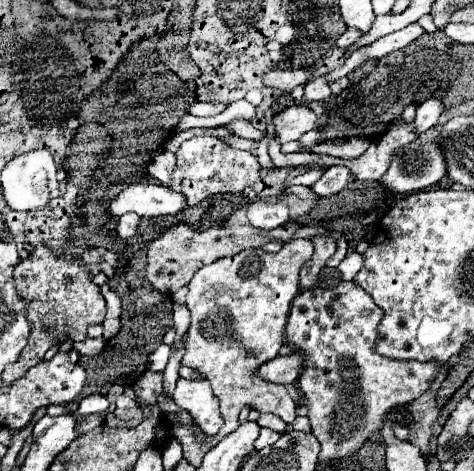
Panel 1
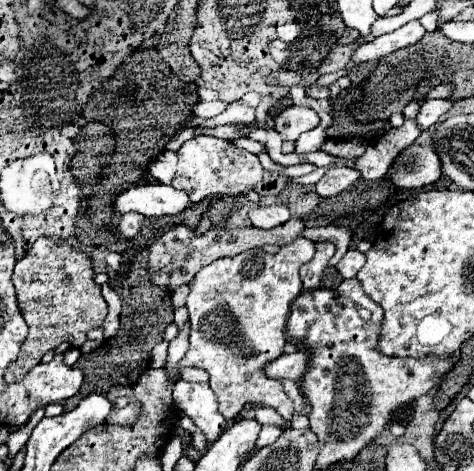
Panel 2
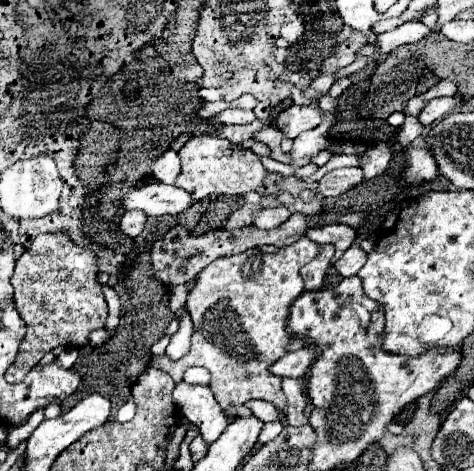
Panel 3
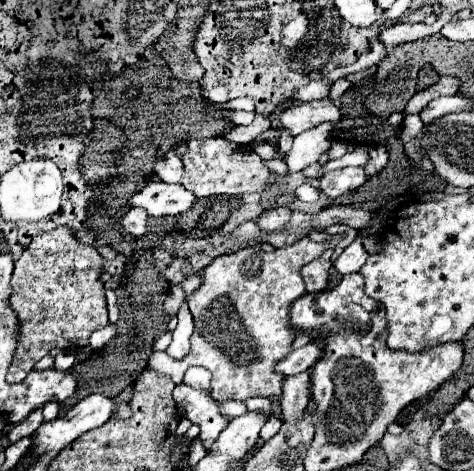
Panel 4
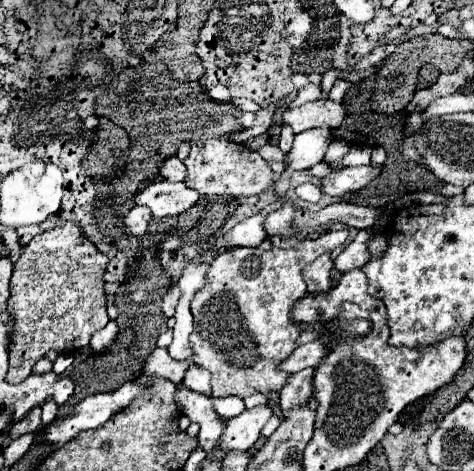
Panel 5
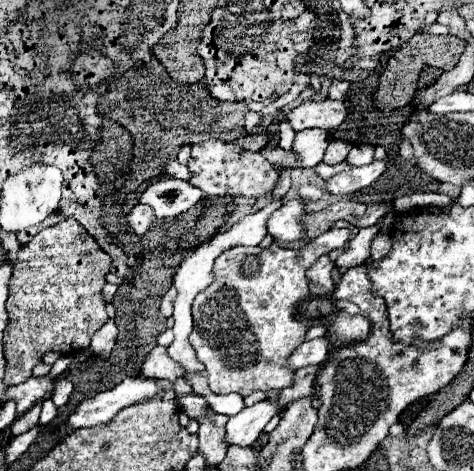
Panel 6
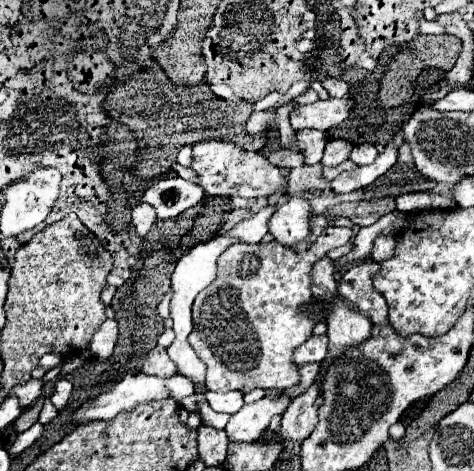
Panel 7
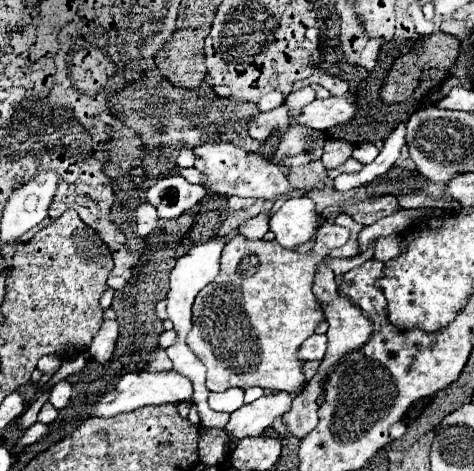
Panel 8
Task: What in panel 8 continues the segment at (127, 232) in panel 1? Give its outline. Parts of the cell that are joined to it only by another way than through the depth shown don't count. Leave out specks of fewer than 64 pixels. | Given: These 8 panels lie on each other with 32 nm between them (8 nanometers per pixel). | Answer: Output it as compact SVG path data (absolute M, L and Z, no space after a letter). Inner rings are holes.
M140 204L140 206L136 208L136 222L140 224L138 234L148 236L148 234L152 232L152 228L154 228L156 222L158 222L158 214L156 214L156 210L152 208L152 204Z

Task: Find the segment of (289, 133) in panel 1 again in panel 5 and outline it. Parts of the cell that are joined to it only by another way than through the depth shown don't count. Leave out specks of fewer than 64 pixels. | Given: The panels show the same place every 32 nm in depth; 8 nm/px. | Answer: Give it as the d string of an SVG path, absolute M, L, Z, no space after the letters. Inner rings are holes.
M316 100L316 102L306 102L298 108L288 108L282 114L282 124L290 126L294 134L300 134L304 130L316 128L316 126L330 126L338 128L344 120L346 112L342 104L332 102L332 100Z

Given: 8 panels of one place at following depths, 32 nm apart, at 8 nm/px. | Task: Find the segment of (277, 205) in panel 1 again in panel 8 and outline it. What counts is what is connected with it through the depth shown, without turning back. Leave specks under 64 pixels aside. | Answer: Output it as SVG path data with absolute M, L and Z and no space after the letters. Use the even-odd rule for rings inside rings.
M308 196L290 198L272 214L270 230L274 232L278 244L292 250L314 236L316 220L318 212Z

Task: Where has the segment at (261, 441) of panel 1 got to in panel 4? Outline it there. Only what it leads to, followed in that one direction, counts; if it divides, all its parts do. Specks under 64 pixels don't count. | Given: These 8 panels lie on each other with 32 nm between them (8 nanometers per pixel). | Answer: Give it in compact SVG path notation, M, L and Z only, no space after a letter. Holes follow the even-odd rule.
M270 418L266 424L264 424L264 428L262 428L262 432L260 432L260 438L266 442L266 440L270 440L278 430L280 430L280 426L282 426L282 422L278 420L278 418Z

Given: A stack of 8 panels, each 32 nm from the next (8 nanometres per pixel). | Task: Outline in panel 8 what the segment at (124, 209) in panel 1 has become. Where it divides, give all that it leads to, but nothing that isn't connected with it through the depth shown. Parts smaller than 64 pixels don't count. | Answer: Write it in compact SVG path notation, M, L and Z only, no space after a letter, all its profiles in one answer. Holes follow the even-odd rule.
M182 176L160 178L146 192L146 202L150 202L160 218L178 218L182 212L198 204L206 196L200 184L190 184Z

